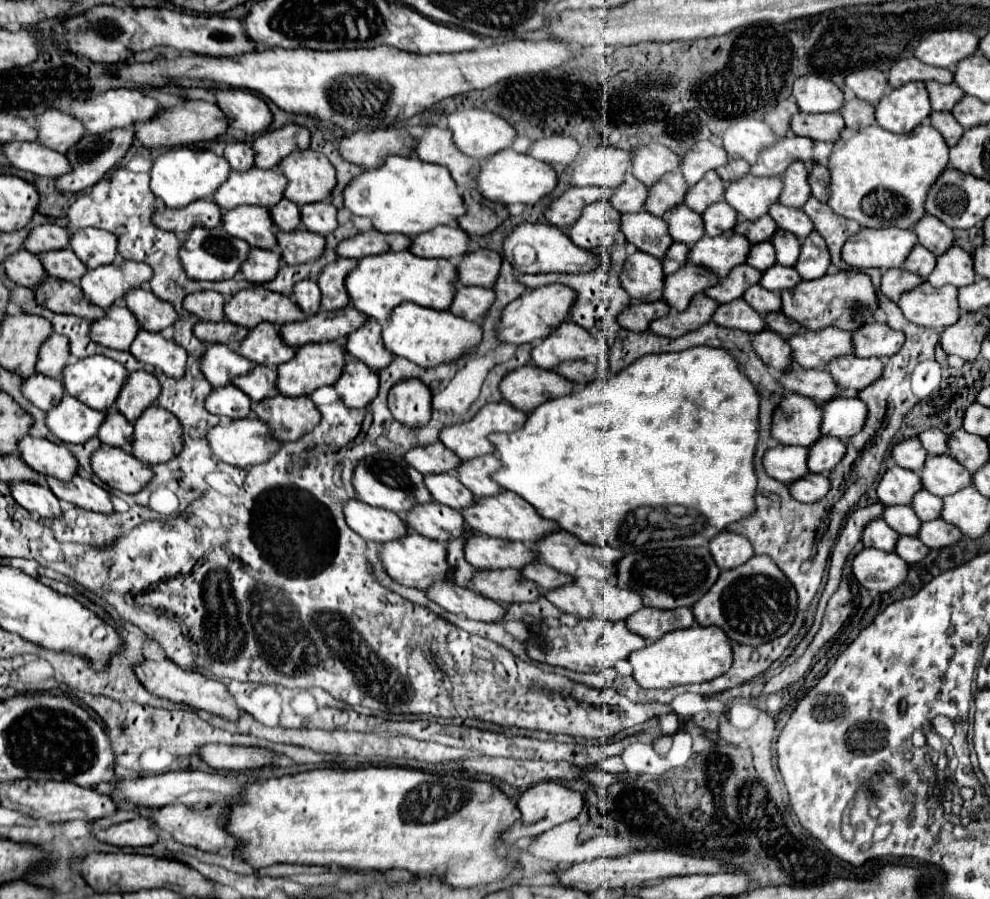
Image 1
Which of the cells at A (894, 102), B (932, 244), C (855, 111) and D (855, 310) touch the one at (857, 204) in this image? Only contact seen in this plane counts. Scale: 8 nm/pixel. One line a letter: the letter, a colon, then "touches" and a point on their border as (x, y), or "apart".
A: touches (895, 132)
B: touches (917, 221)
C: touches (860, 127)
D: apart

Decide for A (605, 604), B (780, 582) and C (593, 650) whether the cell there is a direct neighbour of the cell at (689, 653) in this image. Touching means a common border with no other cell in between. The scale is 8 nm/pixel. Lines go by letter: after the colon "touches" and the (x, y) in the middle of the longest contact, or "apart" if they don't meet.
A: apart
B: touches (717, 627)
C: touches (638, 649)

